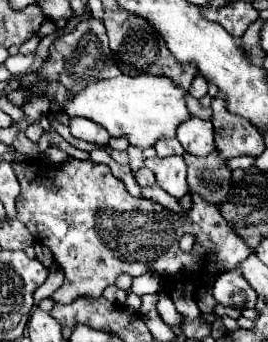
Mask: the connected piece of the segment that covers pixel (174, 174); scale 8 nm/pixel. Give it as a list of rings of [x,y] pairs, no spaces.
[[[153,157],[145,159],[145,165],[155,173],[159,187],[163,187],[175,199],[181,199],[189,193],[189,185],[185,179],[187,167],[181,157]]]

